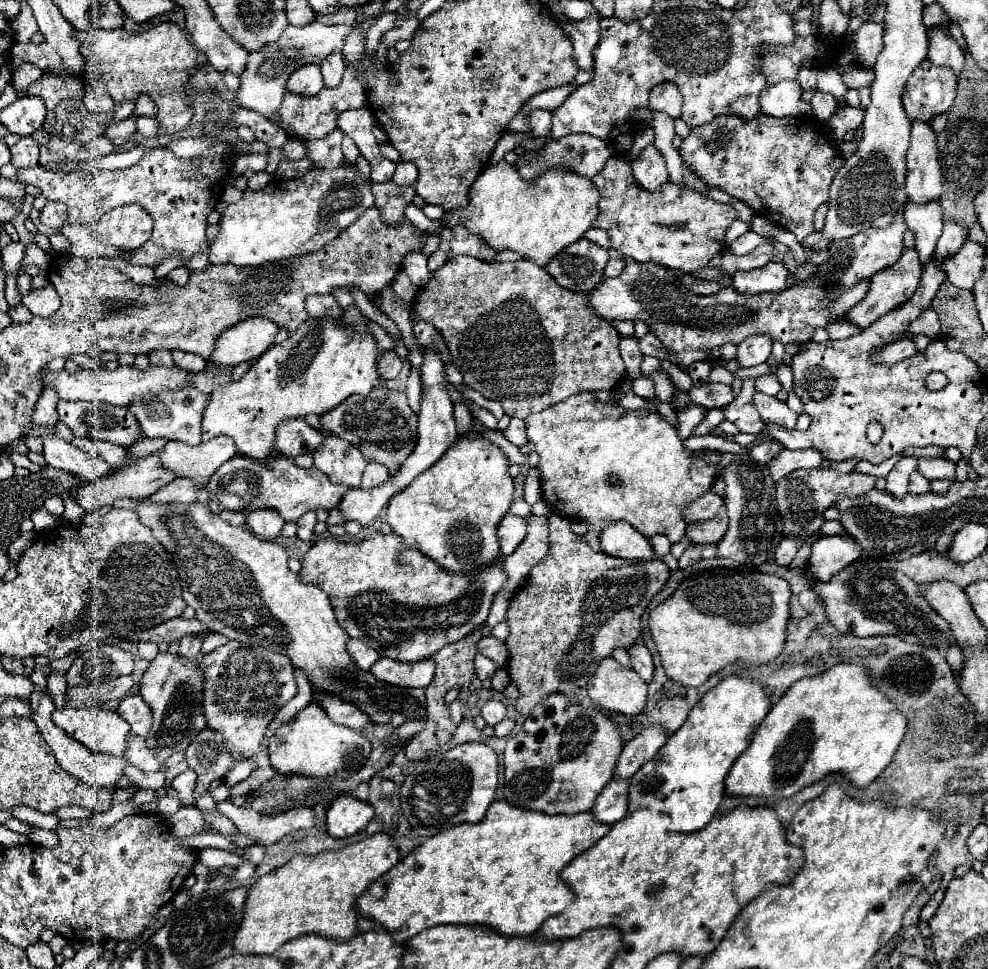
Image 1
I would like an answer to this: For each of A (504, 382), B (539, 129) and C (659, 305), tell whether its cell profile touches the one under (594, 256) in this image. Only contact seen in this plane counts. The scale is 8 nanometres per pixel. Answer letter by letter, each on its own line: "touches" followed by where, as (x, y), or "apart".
A: touches (562, 285)
B: apart
C: touches (595, 287)

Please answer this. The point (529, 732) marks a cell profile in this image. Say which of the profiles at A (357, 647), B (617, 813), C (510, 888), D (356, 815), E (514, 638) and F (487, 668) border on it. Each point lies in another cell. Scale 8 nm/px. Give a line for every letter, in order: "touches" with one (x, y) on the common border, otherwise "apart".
A: apart
B: touches (600, 793)
C: touches (542, 811)
D: apart
E: touches (549, 696)
F: apart

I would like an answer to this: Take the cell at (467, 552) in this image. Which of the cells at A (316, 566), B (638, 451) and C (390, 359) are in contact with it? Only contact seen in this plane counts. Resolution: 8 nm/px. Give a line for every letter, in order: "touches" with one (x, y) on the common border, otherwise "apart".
A: touches (437, 561)
B: apart
C: apart

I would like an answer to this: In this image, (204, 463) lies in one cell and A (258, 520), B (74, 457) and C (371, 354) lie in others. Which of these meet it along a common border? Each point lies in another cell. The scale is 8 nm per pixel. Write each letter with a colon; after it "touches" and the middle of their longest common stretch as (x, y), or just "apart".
A: apart
B: apart
C: touches (224, 435)

